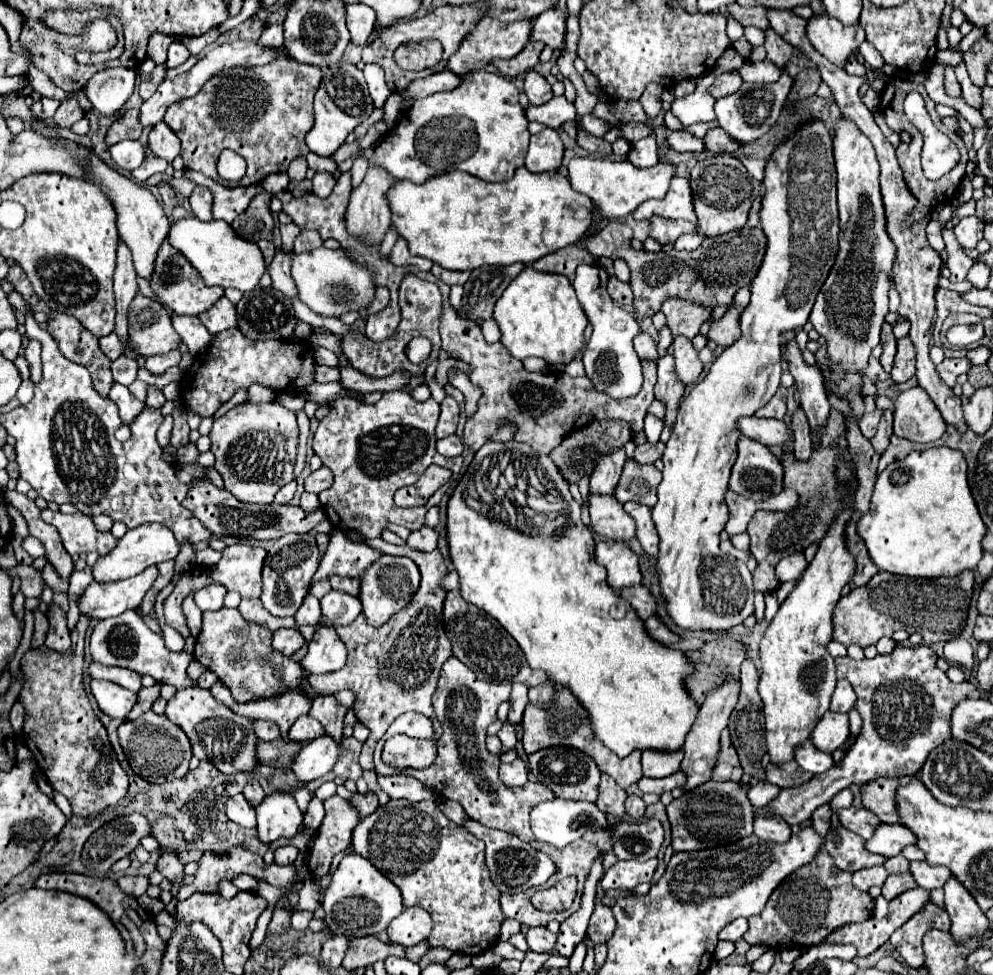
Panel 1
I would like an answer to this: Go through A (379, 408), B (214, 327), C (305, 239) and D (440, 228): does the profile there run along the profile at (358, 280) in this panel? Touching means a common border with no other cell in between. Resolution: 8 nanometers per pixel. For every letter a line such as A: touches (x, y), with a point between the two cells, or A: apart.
A: apart
B: apart
C: touches (307, 250)
D: apart

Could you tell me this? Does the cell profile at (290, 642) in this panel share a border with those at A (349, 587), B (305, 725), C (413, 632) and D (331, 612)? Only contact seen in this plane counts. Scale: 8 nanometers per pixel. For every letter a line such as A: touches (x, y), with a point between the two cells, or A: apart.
A: apart
B: apart
C: touches (292, 628)
D: apart

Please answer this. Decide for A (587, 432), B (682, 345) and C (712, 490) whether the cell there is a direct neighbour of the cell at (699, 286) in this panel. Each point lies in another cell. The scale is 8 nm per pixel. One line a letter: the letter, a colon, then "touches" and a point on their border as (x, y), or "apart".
A: apart
B: apart
C: touches (764, 253)

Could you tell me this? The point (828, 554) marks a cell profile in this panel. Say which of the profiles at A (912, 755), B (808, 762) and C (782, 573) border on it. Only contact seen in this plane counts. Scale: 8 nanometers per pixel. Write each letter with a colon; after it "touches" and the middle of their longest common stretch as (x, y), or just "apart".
A: touches (835, 669)
B: touches (796, 747)
C: touches (803, 572)

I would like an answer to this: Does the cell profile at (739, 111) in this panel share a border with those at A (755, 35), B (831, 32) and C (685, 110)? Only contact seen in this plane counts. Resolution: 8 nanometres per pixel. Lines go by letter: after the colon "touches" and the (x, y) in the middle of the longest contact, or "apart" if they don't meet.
A: apart
B: apart
C: touches (714, 110)

